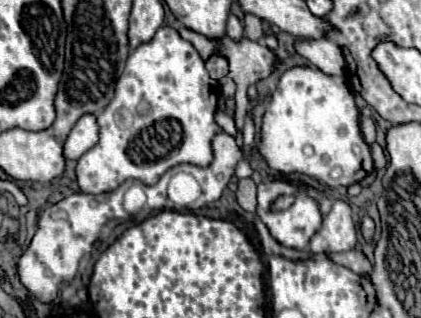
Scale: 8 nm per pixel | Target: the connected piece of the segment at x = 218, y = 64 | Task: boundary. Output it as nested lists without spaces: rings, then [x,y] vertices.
[[[211,57],[207,63],[207,71],[209,71],[209,75],[213,77],[213,79],[221,79],[221,77],[225,77],[227,75],[227,61],[223,59],[223,57]]]

